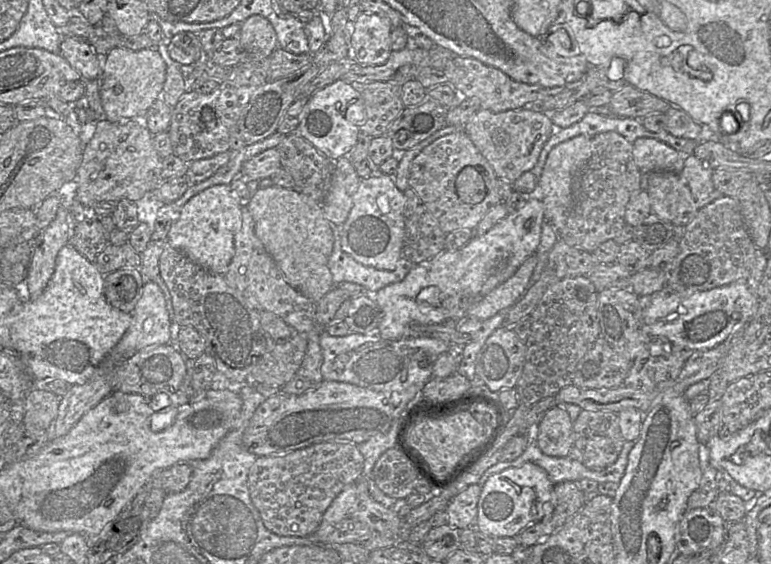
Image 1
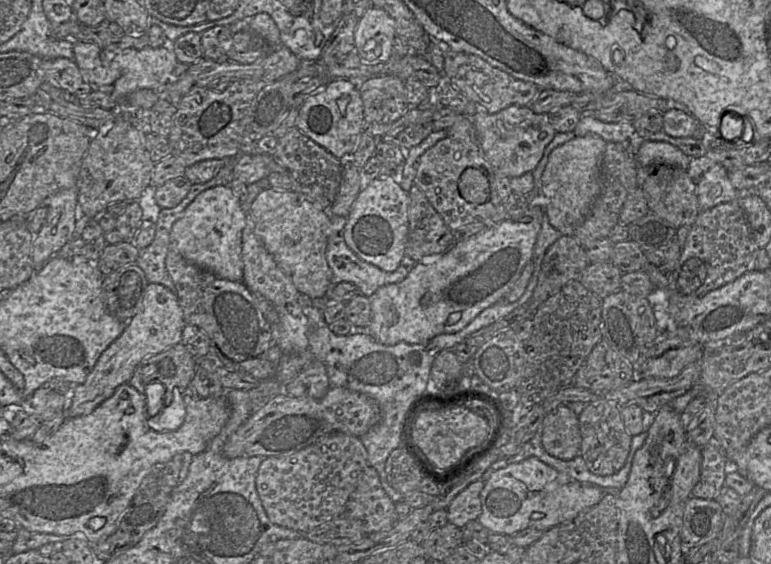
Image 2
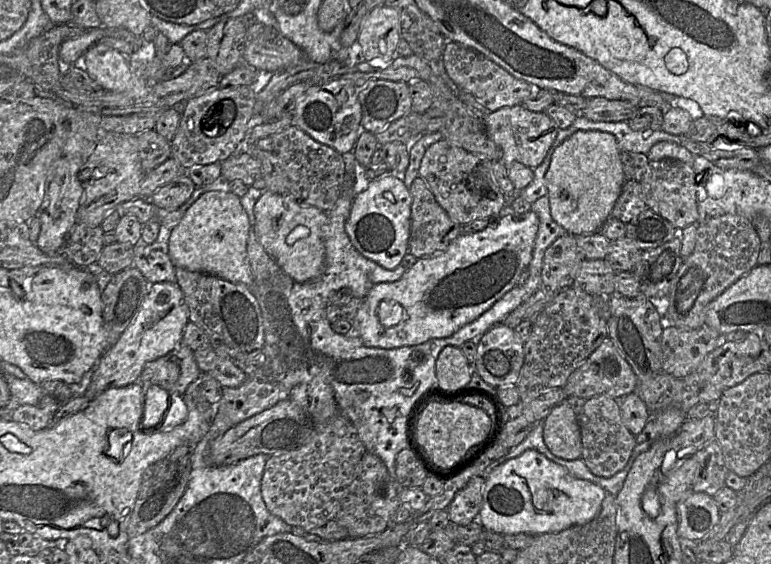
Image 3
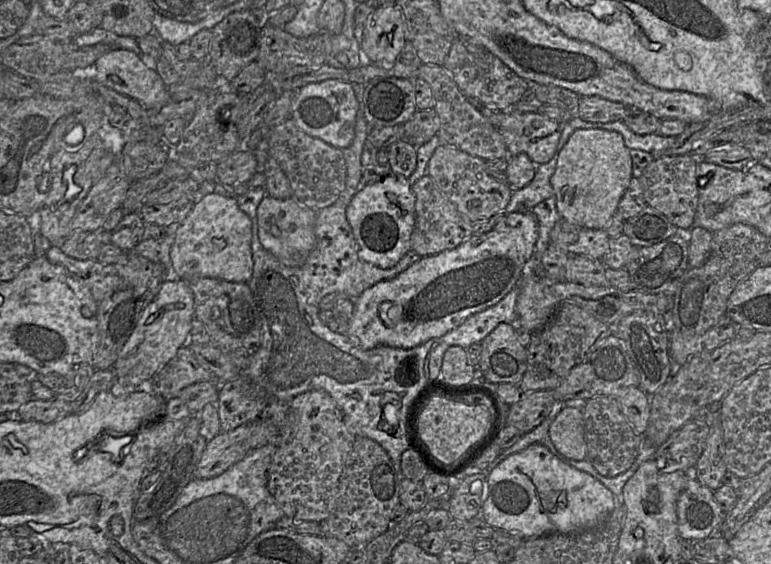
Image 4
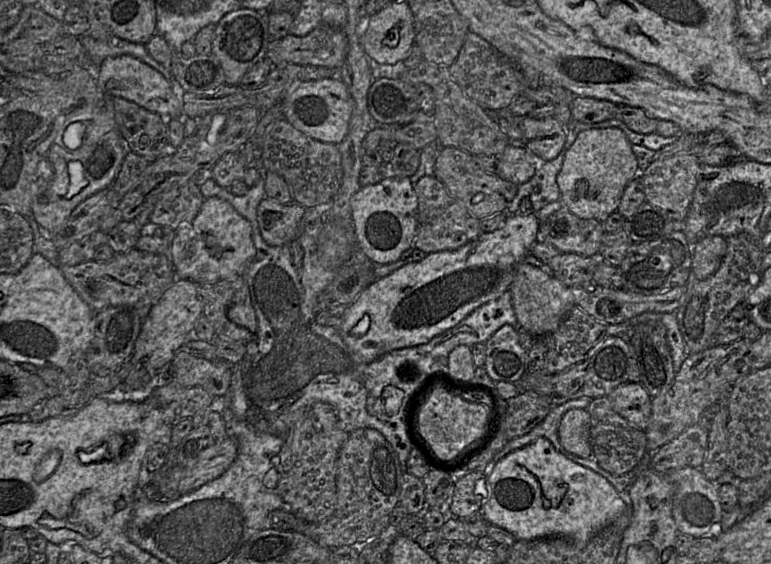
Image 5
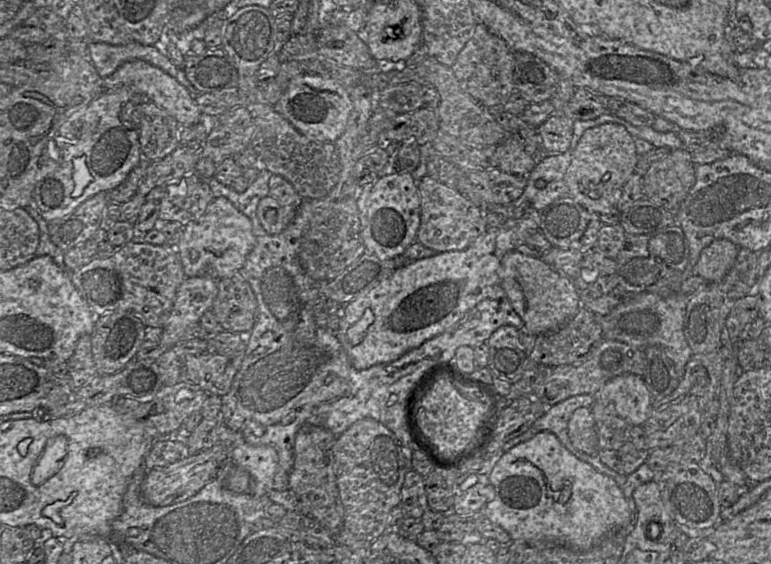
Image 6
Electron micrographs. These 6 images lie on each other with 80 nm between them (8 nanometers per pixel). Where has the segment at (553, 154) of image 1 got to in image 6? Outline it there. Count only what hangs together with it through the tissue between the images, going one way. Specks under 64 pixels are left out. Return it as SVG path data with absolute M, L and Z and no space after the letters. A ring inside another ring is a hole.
M608 123L586 130L564 174L563 181L569 190L569 197L598 215L610 212L617 207L625 183L635 173L637 160L635 138L625 127Z

